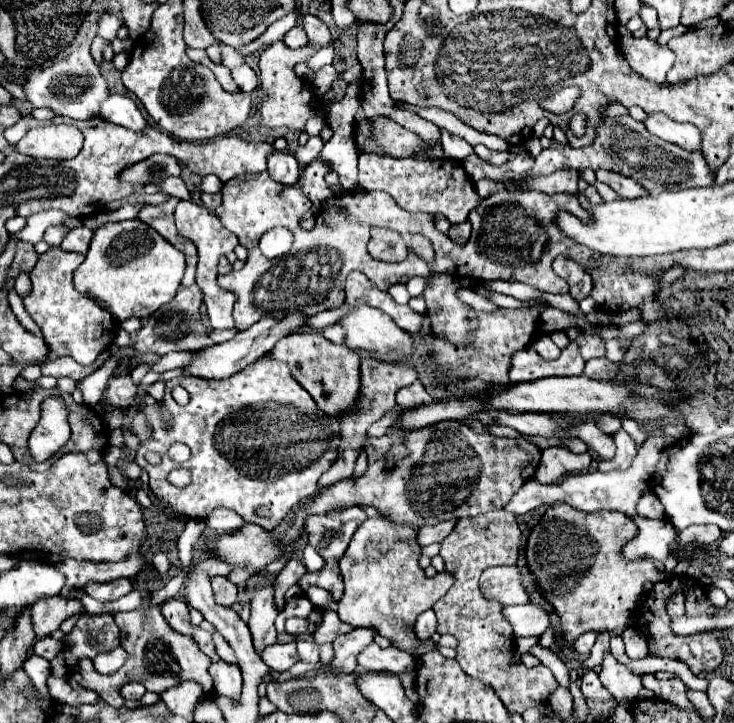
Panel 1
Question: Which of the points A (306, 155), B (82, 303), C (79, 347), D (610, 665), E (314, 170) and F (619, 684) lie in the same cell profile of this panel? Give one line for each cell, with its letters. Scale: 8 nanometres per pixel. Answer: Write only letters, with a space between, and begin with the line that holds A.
A
B C
D F
E

